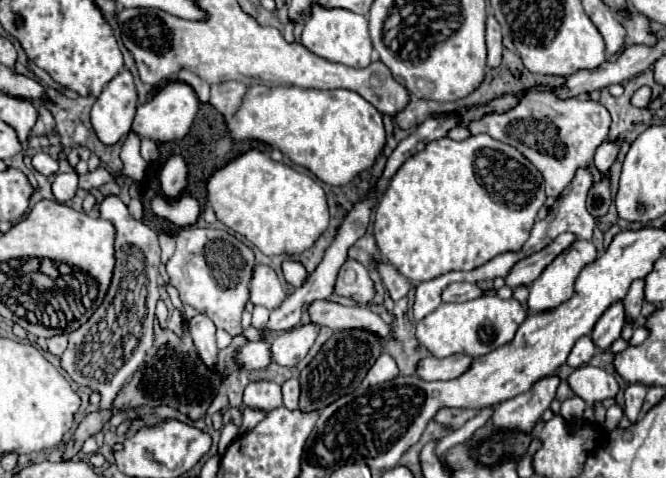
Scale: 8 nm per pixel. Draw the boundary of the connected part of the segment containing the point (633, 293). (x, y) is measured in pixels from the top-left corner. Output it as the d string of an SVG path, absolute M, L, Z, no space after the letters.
M635 280L627 292L627 296L623 298L623 306L627 312L627 320L635 320L639 316L641 304L643 304L643 288L645 288L645 280Z

